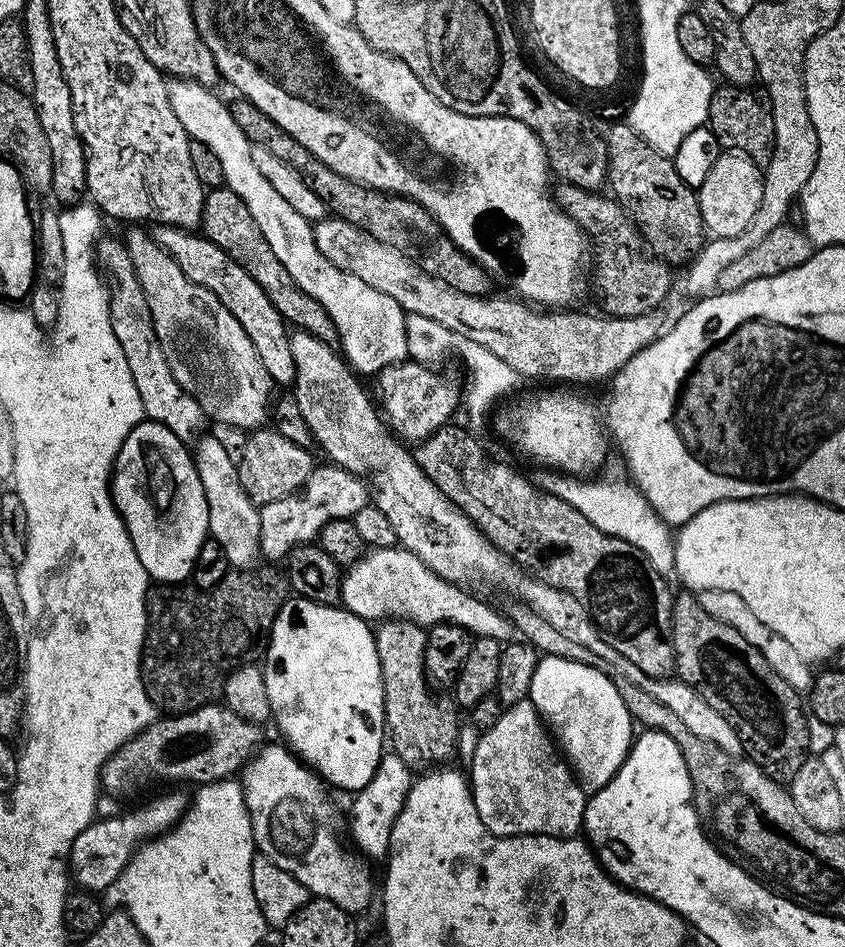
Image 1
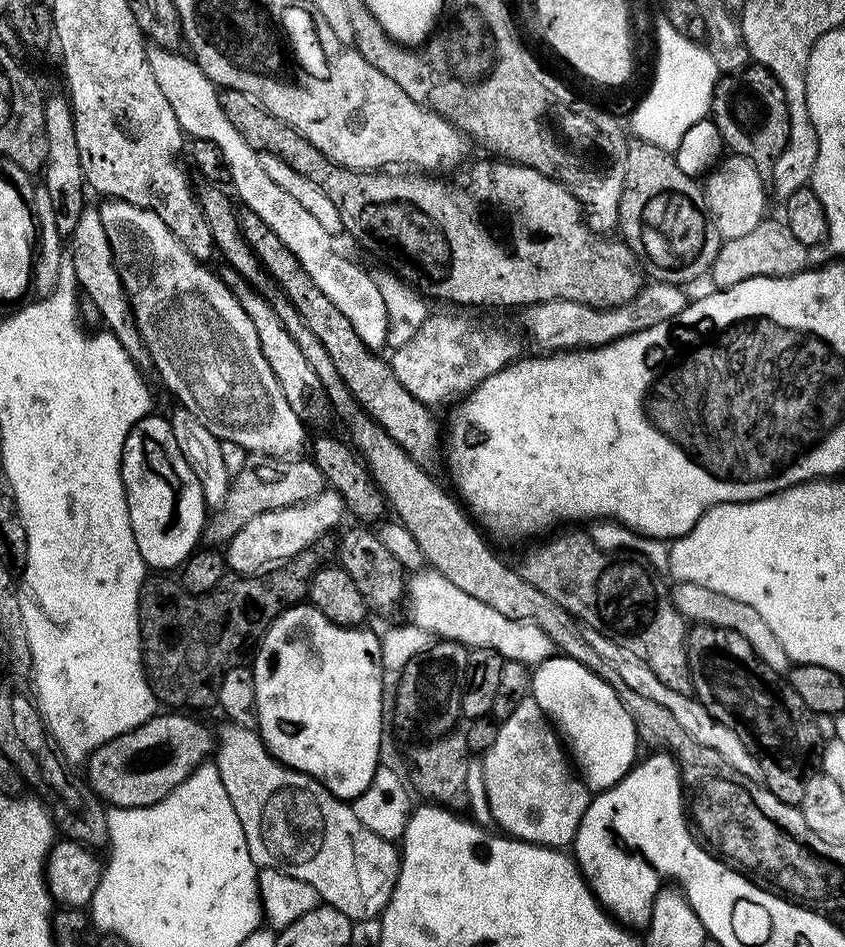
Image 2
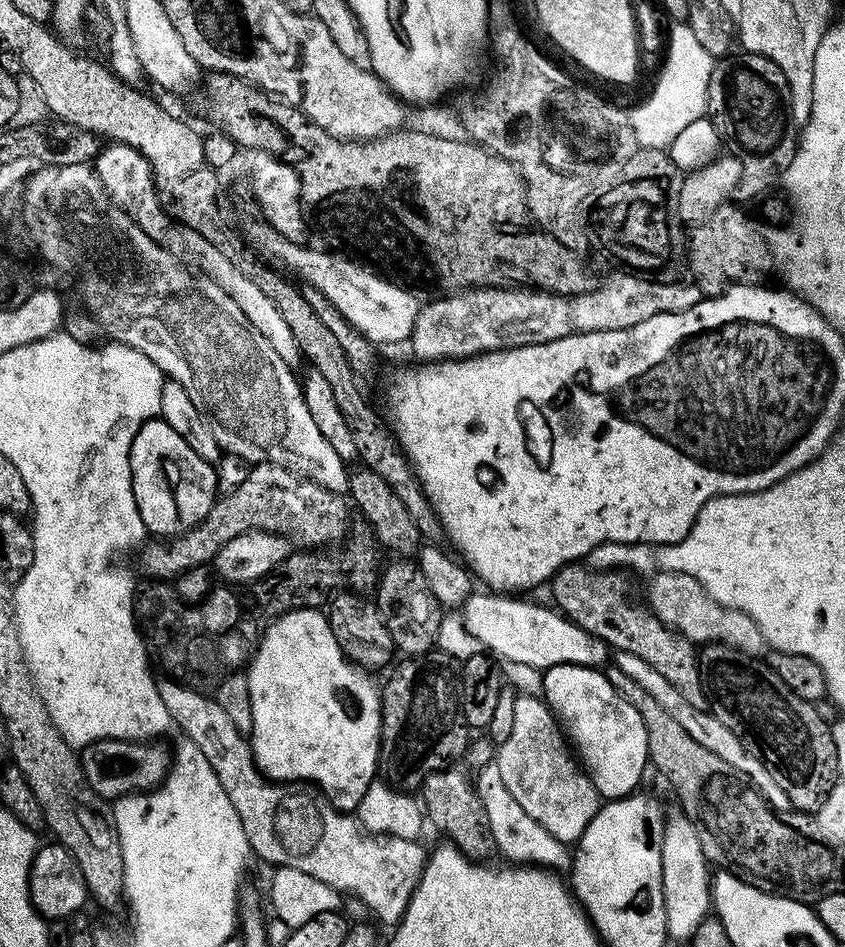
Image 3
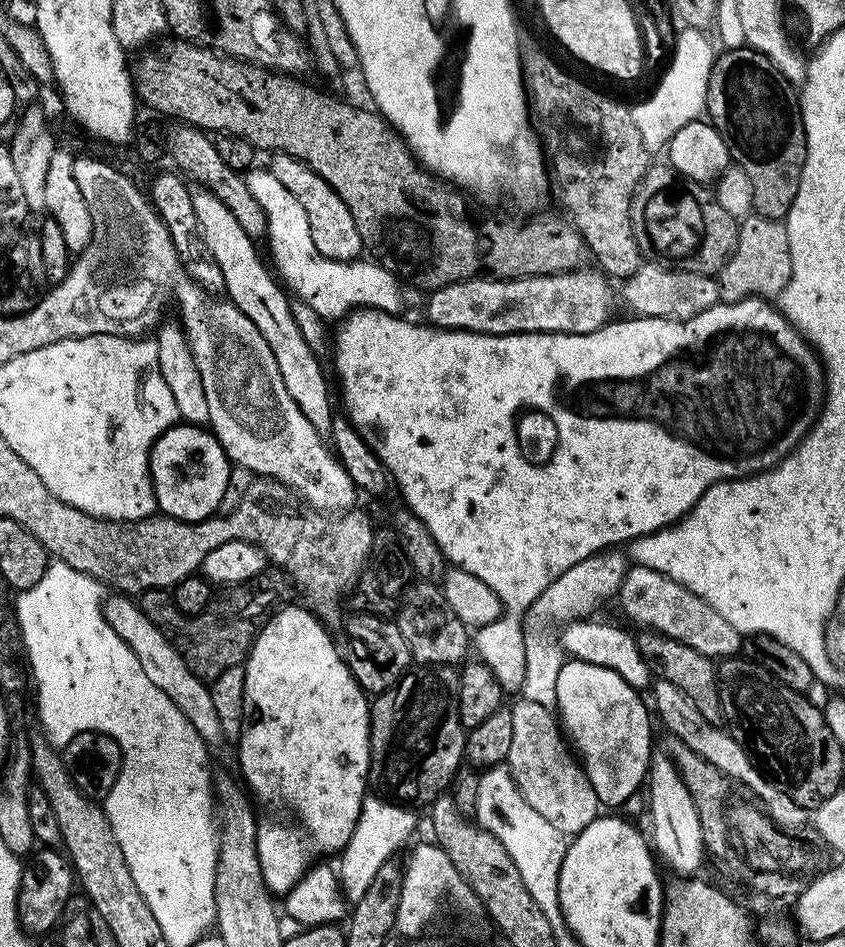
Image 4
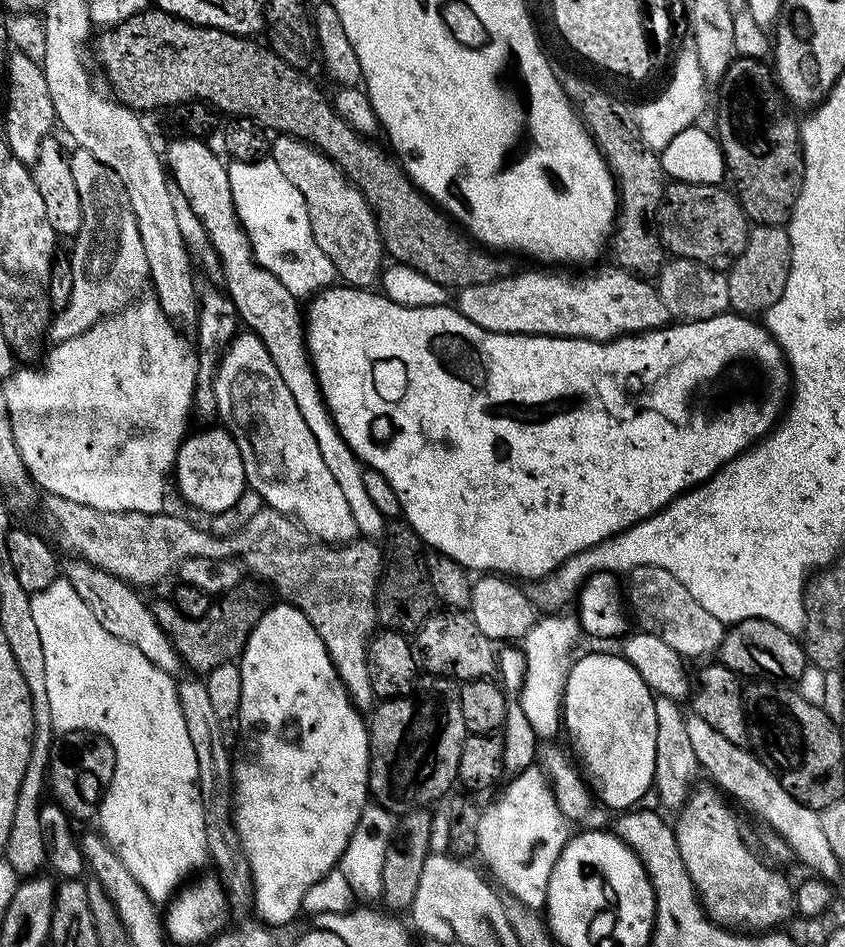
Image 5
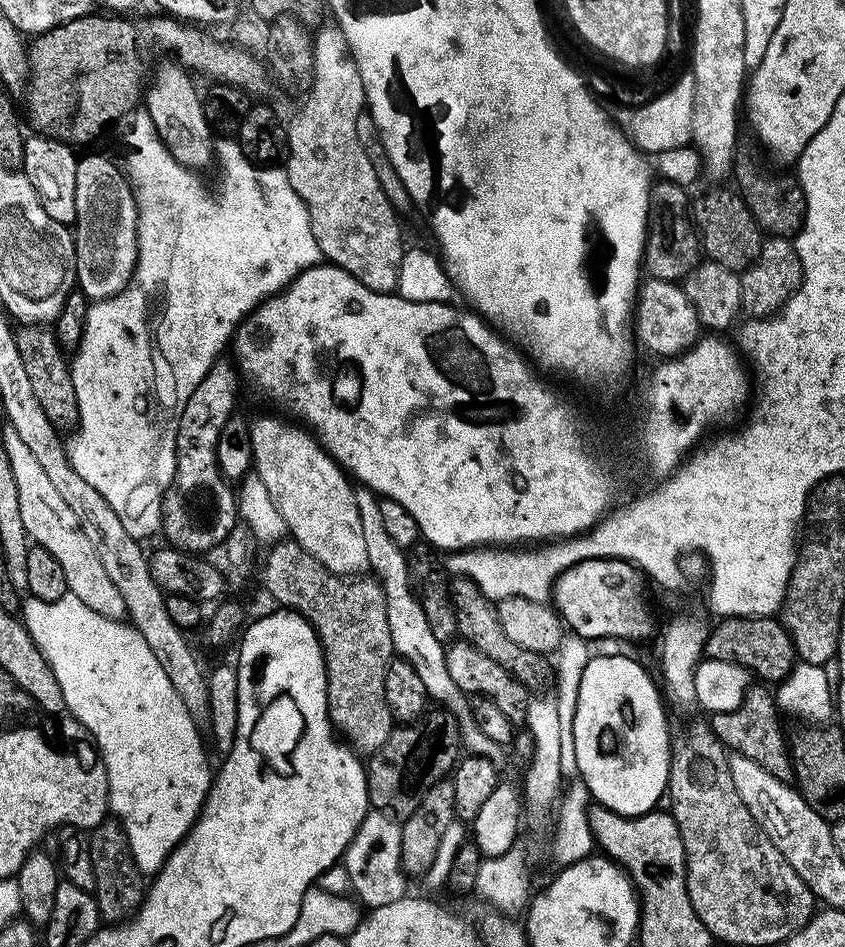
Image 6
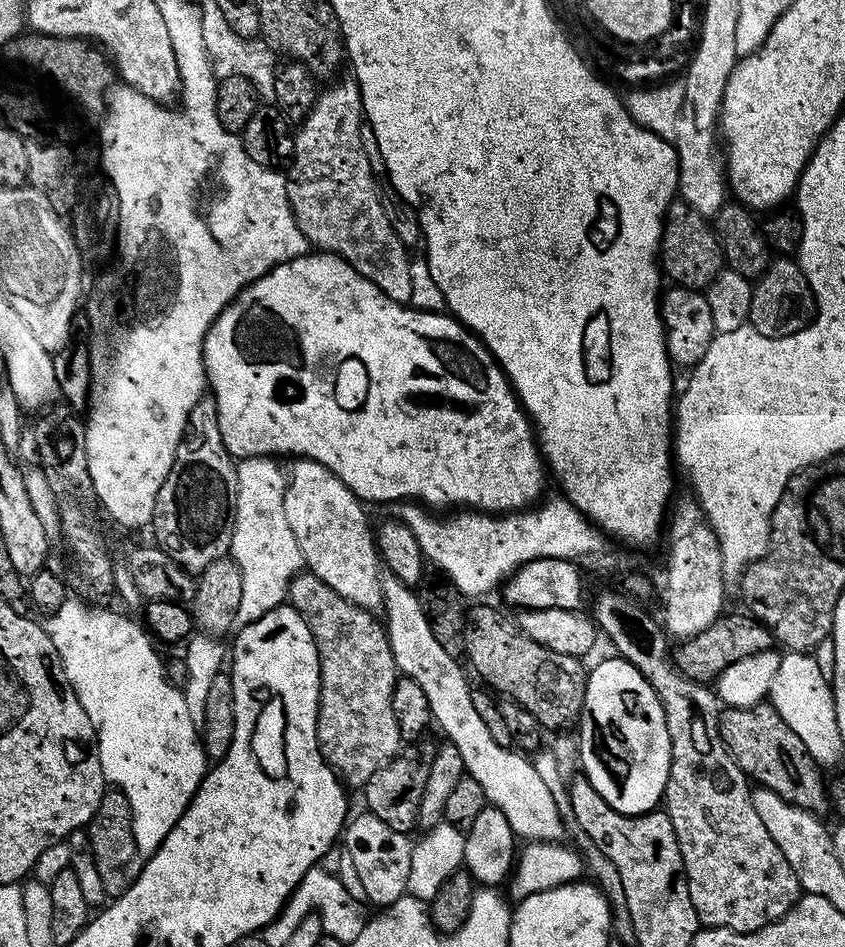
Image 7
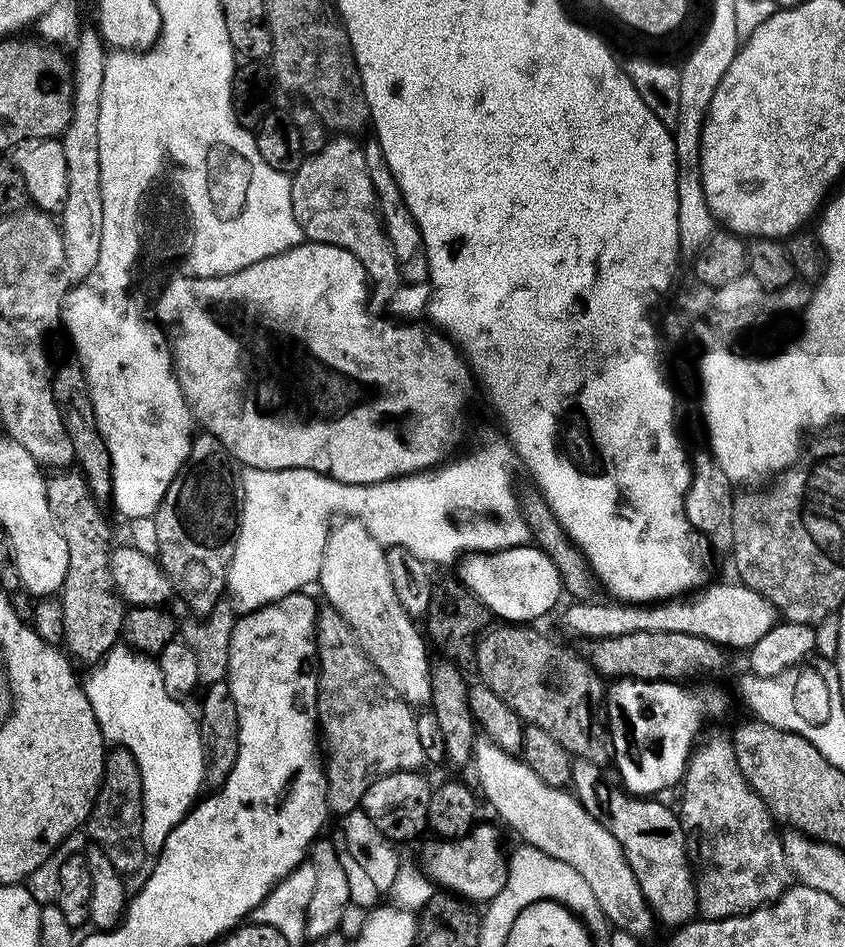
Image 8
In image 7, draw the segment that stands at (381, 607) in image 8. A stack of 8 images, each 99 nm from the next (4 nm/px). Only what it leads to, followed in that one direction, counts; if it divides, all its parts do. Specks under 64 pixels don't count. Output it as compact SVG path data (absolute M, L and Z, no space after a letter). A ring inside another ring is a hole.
M296 458L286 468L286 487L284 490L284 513L286 522L294 534L304 555L307 571L313 572L330 590L338 590L354 606L376 610L384 603L382 590L382 561L376 550L373 529L368 528L368 516L364 513L365 505L343 484L326 466L313 460Z

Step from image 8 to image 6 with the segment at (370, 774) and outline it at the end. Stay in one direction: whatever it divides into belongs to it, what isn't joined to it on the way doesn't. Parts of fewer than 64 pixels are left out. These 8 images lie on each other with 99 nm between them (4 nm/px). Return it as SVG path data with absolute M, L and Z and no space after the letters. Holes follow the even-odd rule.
M285 538L279 542L273 543L272 548L268 552L268 557L264 560L264 565L260 568L260 580L264 583L264 588L277 600L277 605L283 606L285 609L297 612L299 616L305 616L308 623L316 630L316 636L320 639L320 649L324 651L324 669L326 670L326 678L328 679L328 717L332 720L332 727L337 733L357 753L371 754L377 752L386 742L386 738L392 733L394 727L394 717L390 706L386 702L386 694L384 693L384 679L386 678L386 670L388 669L388 661L393 659L394 649L392 639L390 638L390 622L386 618L386 594L380 581L368 574L358 576L339 576L330 570L326 570L326 566L322 566L322 562L318 562L318 558L314 558L310 554L306 554L306 550L302 550L302 546L298 546L295 540Z

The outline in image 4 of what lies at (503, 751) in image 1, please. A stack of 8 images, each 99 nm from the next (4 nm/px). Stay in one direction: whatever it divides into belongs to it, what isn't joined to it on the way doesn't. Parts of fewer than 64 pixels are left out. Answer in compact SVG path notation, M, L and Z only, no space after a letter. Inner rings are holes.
M523 698L517 700L517 704L511 705L514 742L510 742L510 754L506 761L513 782L526 802L551 825L568 838L577 836L601 815L602 805L598 794L594 794L594 786L590 786L583 767L570 751L553 709Z

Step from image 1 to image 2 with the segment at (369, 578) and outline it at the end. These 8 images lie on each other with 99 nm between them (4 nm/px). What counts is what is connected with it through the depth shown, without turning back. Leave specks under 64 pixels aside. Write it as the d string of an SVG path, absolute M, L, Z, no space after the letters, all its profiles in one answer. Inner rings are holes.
M416 570L406 580L406 605L411 623L421 633L433 632L436 638L457 640L473 648L489 648L505 660L517 660L529 666L541 664L553 655L552 640L538 625L527 620L511 620L485 603L472 598L454 583L433 570Z

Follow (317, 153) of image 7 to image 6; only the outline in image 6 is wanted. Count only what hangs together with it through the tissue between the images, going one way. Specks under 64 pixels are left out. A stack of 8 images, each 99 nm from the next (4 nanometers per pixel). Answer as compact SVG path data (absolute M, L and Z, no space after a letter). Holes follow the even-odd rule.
M324 22L315 29L312 36L314 76L313 86L303 97L304 105L300 113L286 124L288 133L288 159L286 171L290 185L297 191L298 197L306 206L306 214L310 214L310 230L314 230L314 242L318 242L321 257L327 263L336 264L346 270L362 286L375 292L396 292L398 282L398 266L402 262L402 254L406 243L400 237L401 217L392 209L389 193L384 193L380 185L380 176L368 157L365 141L357 135L357 121L360 112L365 111L366 101L362 74L358 74L354 54L350 50L350 42L342 34L340 25L335 22Z

